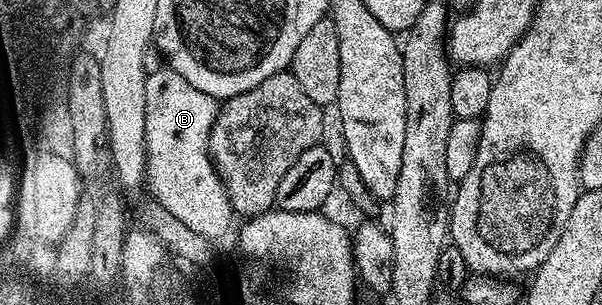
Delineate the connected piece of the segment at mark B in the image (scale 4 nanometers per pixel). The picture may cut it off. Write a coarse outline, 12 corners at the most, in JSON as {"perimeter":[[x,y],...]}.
{"perimeter":[[151,70],[146,189],[174,219],[226,236],[208,154],[217,98]]}

